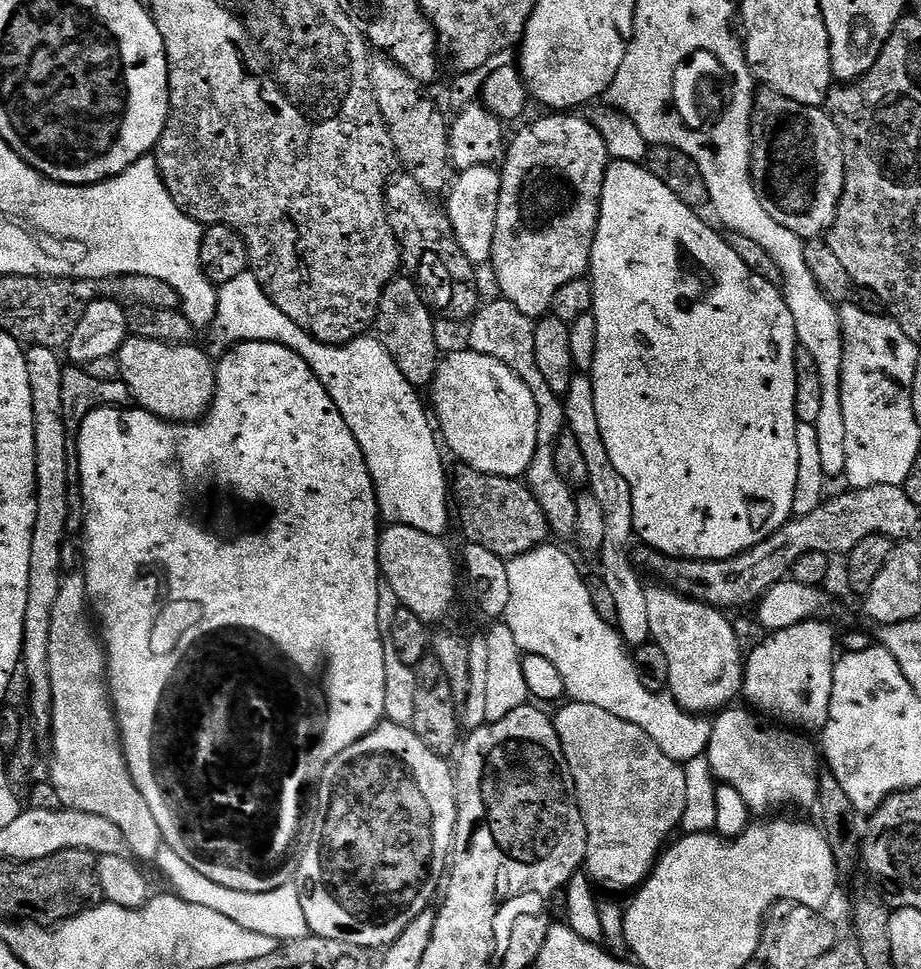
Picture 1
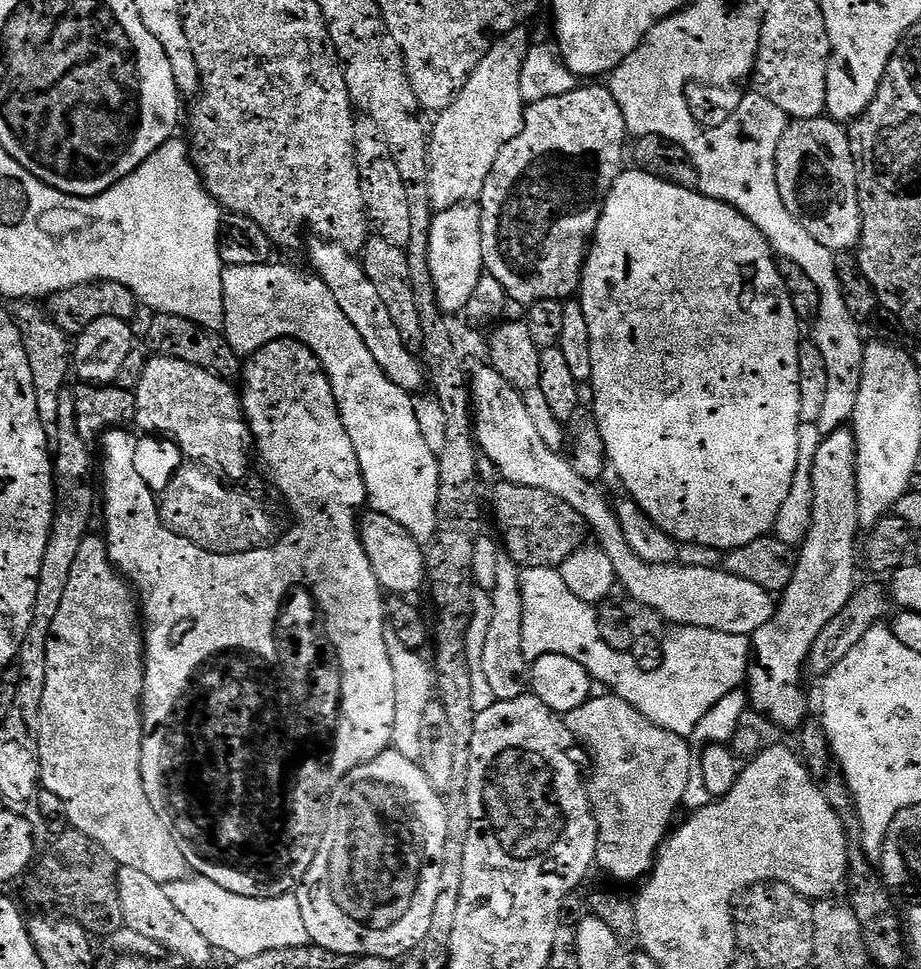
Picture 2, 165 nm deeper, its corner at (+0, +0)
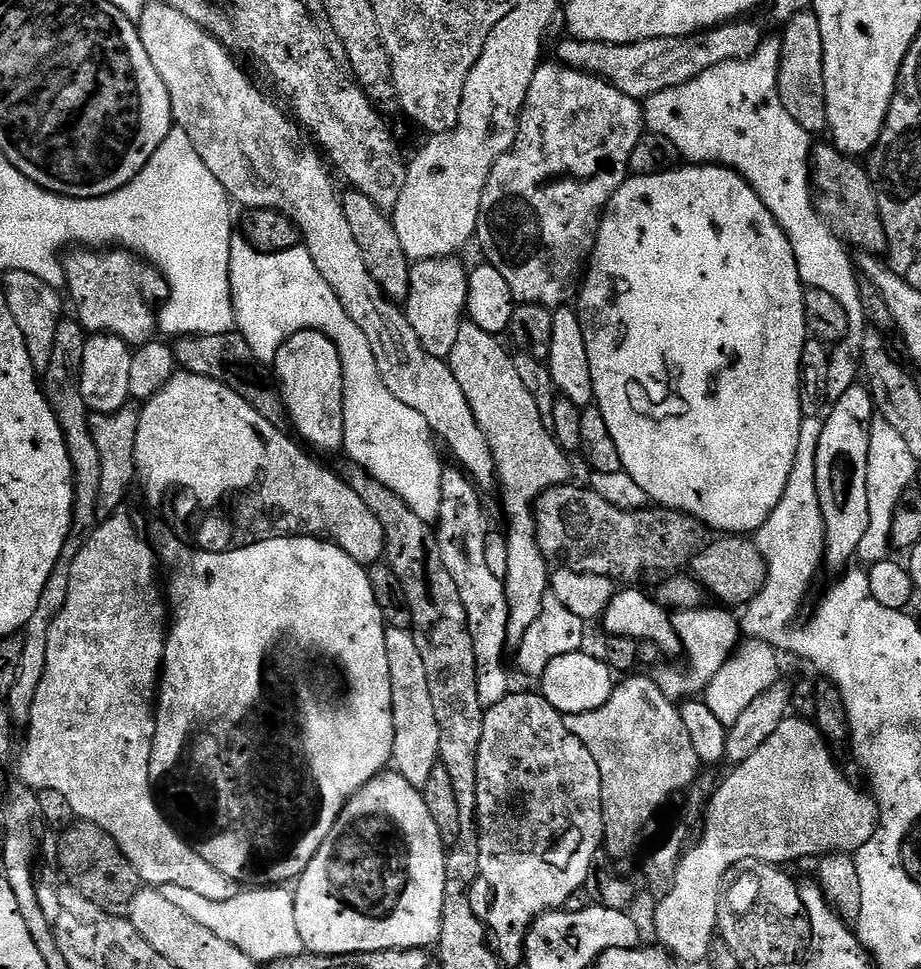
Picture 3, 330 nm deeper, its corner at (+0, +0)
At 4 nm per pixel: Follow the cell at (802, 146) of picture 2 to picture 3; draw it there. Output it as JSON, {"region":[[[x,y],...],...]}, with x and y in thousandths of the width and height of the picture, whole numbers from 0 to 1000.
{"region":[[[902,147],[887,148],[879,162],[879,181],[886,215],[900,232],[922,253],[931,252],[931,257],[948,262],[959,261],[964,255],[964,247],[953,217],[951,198],[947,194],[947,185],[939,170],[911,157]]]}

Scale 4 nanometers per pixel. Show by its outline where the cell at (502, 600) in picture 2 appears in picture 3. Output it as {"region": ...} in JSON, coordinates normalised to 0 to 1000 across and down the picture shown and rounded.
{"region":[[[505,332],[497,341],[489,379],[515,423],[515,431],[519,431],[519,440],[523,440],[532,456],[542,494],[547,494],[547,533],[552,536],[553,566],[553,584],[546,595],[552,617],[550,664],[562,667],[569,660],[571,650],[575,650],[588,634],[591,621],[597,615],[597,578],[586,566],[580,517],[595,504],[618,498],[621,483],[612,463],[593,441],[584,415],[580,415],[580,407],[575,407],[567,390],[562,390],[559,370],[555,366],[552,368],[543,353],[522,337]]]}

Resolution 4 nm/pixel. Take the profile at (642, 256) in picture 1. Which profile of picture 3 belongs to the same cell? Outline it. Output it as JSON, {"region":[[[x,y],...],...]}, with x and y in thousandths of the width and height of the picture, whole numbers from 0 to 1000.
{"region":[[[748,168],[746,171],[739,171],[719,180],[683,181],[676,192],[664,201],[664,207],[657,215],[656,222],[651,224],[651,236],[647,243],[643,267],[633,282],[629,297],[630,311],[623,314],[623,318],[630,327],[632,345],[636,349],[636,365],[641,369],[641,386],[647,408],[645,417],[646,420],[650,421],[654,431],[658,431],[658,441],[662,443],[662,450],[667,452],[667,458],[671,460],[678,486],[684,489],[684,493],[688,493],[688,497],[693,497],[693,502],[697,502],[697,506],[701,506],[705,517],[709,521],[730,524],[734,528],[743,528],[747,533],[752,533],[755,537],[760,538],[765,546],[774,545],[777,551],[819,551],[828,543],[832,535],[836,535],[840,522],[845,522],[845,518],[849,518],[849,506],[853,506],[853,497],[858,497],[858,485],[862,485],[862,469],[866,464],[869,434],[871,432],[869,424],[869,375],[871,374],[873,354],[879,349],[877,333],[875,332],[875,320],[873,319],[875,294],[869,288],[866,270],[862,266],[858,246],[849,237],[849,233],[845,231],[840,221],[827,208],[827,204],[823,202],[821,197],[808,187],[807,182],[800,180],[796,173],[788,173],[784,169]]]}

